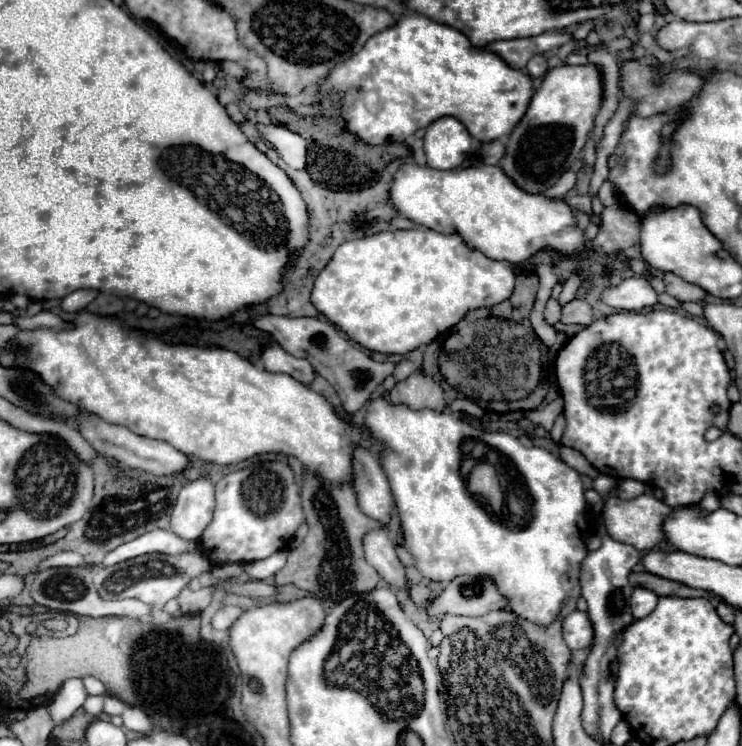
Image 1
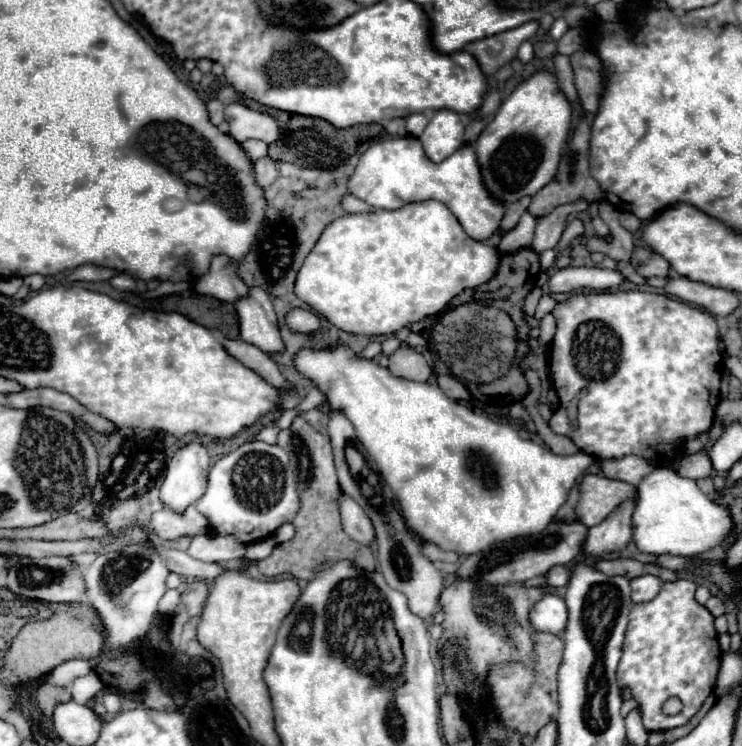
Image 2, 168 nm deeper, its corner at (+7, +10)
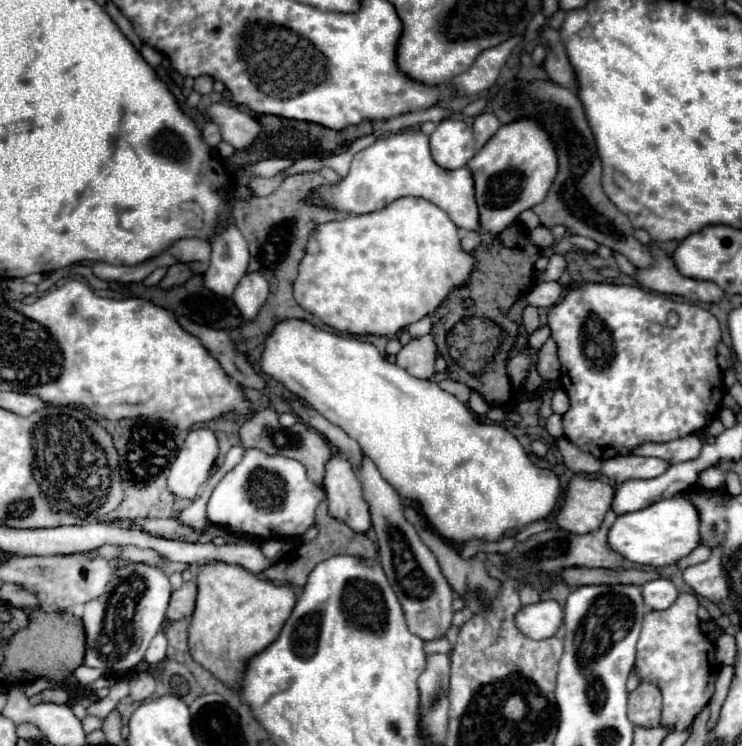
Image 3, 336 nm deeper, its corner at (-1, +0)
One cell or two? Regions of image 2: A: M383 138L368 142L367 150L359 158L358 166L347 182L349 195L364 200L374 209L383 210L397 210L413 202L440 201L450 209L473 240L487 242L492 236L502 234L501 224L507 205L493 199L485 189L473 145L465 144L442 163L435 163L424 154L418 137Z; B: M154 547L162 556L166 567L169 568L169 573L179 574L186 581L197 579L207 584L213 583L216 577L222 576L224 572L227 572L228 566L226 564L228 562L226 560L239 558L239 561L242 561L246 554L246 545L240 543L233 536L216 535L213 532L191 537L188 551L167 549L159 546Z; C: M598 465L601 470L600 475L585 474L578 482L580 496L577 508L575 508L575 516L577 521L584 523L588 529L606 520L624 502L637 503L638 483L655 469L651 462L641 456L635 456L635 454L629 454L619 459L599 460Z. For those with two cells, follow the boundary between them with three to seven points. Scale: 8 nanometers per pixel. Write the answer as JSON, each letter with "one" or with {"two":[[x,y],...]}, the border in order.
{"A":"one","B":{"two":[[186,553],[202,561],[225,564]]},"C":{"two":[[600,474],[612,479],[620,479],[636,486]]}}

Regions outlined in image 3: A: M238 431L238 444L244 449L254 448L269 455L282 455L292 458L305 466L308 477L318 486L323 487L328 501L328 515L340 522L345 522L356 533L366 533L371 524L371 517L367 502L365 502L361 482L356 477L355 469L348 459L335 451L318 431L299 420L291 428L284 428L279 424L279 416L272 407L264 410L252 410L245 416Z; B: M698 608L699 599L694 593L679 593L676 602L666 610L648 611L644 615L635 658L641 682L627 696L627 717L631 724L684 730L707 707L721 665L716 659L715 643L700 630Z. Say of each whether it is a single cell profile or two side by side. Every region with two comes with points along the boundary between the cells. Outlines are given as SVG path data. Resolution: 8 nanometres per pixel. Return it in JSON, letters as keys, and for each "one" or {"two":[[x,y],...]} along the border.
{"A":{"two":[[335,452],[324,465],[323,486]]},"B":{"two":[[641,681],[652,681],[659,687],[662,697],[661,724]]}}

